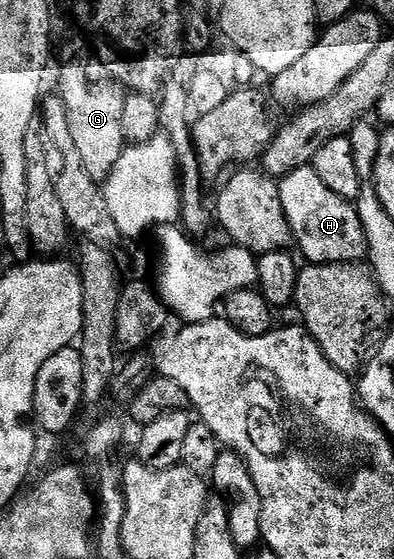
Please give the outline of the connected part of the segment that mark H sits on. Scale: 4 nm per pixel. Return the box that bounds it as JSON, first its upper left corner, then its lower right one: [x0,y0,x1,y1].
[280,167,366,265]

